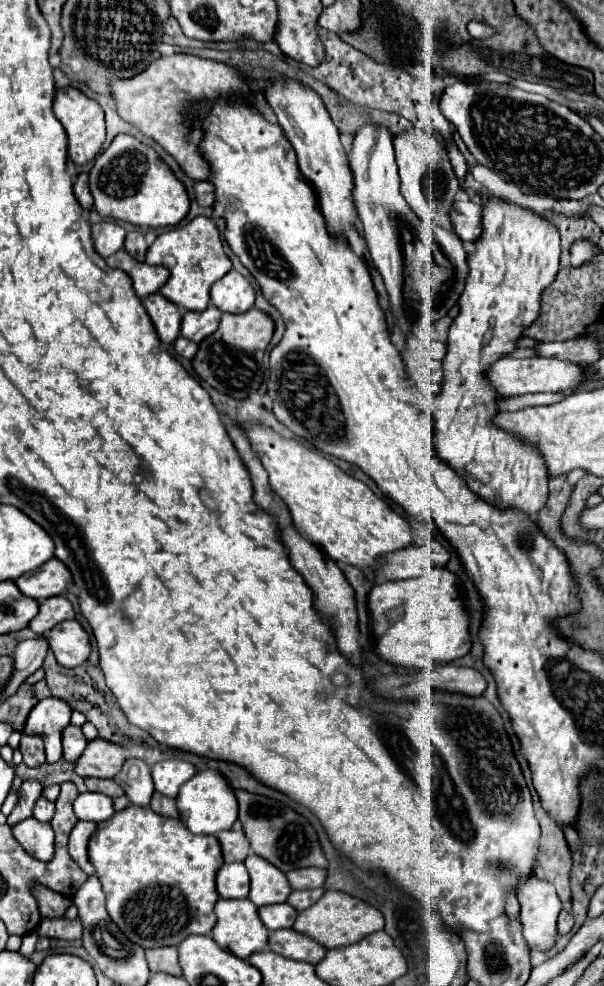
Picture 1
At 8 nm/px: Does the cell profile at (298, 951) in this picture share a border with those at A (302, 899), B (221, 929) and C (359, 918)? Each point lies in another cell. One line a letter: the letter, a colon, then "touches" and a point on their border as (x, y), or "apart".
A: apart
B: touches (267, 939)
C: touches (310, 937)

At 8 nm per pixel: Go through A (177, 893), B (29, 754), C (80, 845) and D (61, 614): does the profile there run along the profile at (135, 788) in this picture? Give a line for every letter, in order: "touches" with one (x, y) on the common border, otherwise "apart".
A: touches (140, 806)
B: apart
C: apart
D: apart

